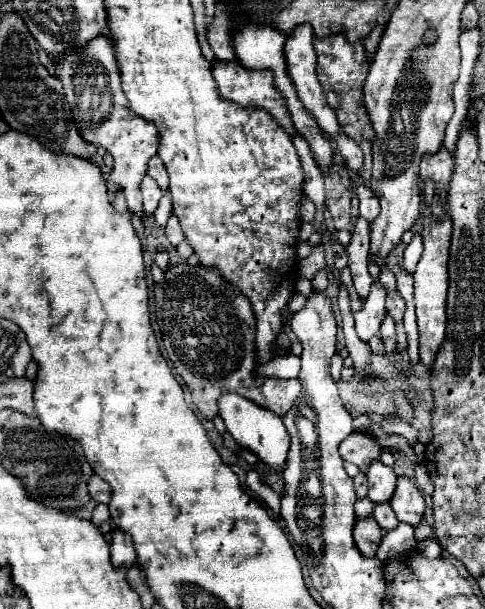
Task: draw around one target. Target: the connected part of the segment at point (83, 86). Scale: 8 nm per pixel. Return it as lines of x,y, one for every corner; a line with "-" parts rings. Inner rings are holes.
99,34
87,42
81,52
69,52
61,54
57,62
57,76
63,82
65,100
71,108
71,118
79,130
79,134
95,144
107,148
107,152
115,158
115,168
111,170
111,176
107,180
109,190
115,192
121,188
127,198
127,206
135,214
143,214
141,206
141,190
139,184
143,176
147,174
147,162
157,152
157,128
151,122
143,122
141,116
137,116
127,106
127,98
121,90
119,82
119,68
115,64
115,52
111,38

